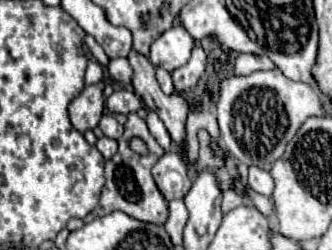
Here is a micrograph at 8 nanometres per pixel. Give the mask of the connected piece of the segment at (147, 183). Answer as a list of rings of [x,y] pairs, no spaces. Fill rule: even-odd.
[[[130,113],[128,115],[128,121],[124,125],[124,133],[122,137],[118,139],[118,153],[106,161],[106,185],[102,189],[102,195],[100,195],[100,203],[98,203],[98,209],[100,213],[112,213],[112,211],[124,211],[128,213],[130,217],[138,219],[138,221],[144,221],[144,223],[154,223],[154,225],[164,225],[168,221],[168,201],[162,197],[150,169],[154,165],[154,161],[158,161],[158,157],[162,157],[164,151],[162,147],[154,141],[154,137],[150,135],[148,127],[146,127],[146,121],[140,119],[136,113]],[[130,137],[142,137],[150,149],[148,157],[142,157],[142,155],[136,155],[130,147],[128,147],[128,141]]]

